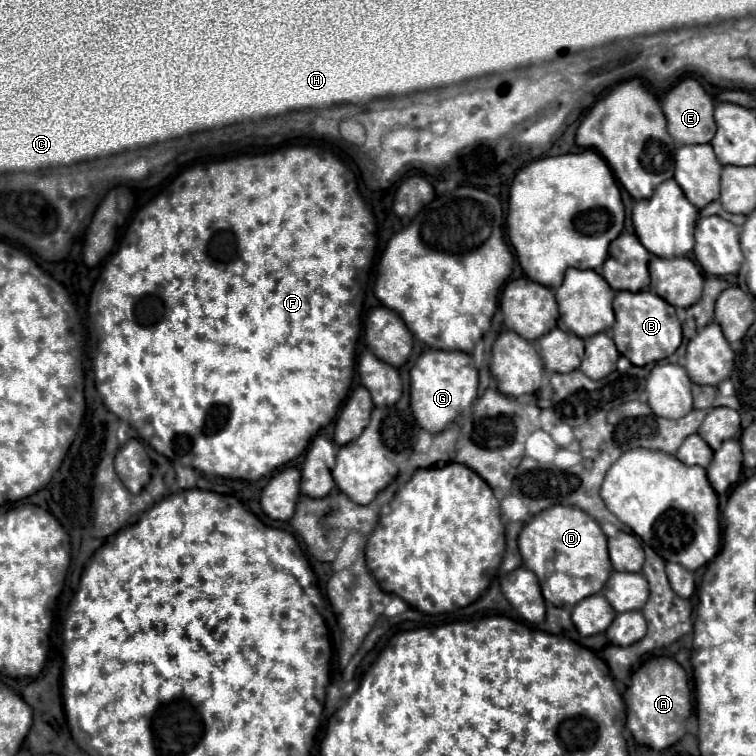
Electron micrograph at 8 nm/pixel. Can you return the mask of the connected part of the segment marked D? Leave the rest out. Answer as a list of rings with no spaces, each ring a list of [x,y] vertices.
[[[555,505],[533,515],[519,533],[519,551],[525,567],[537,575],[545,601],[557,607],[573,607],[585,597],[599,593],[613,571],[607,555],[607,537],[599,523],[571,505]]]

